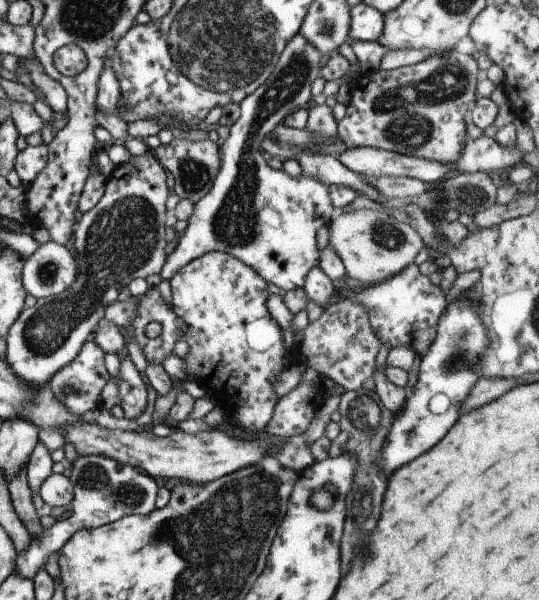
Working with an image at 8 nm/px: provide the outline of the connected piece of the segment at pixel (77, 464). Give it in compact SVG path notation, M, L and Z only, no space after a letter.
M81 455L72 464L71 483L73 486L72 511L64 520L58 520L50 530L44 529L40 536L30 541L26 552L16 555L16 574L33 579L40 568L44 568L48 558L59 551L78 530L97 529L116 522L128 515L147 515L157 508L155 505L159 491L154 478L132 468L130 464L120 464L113 458L98 455Z

